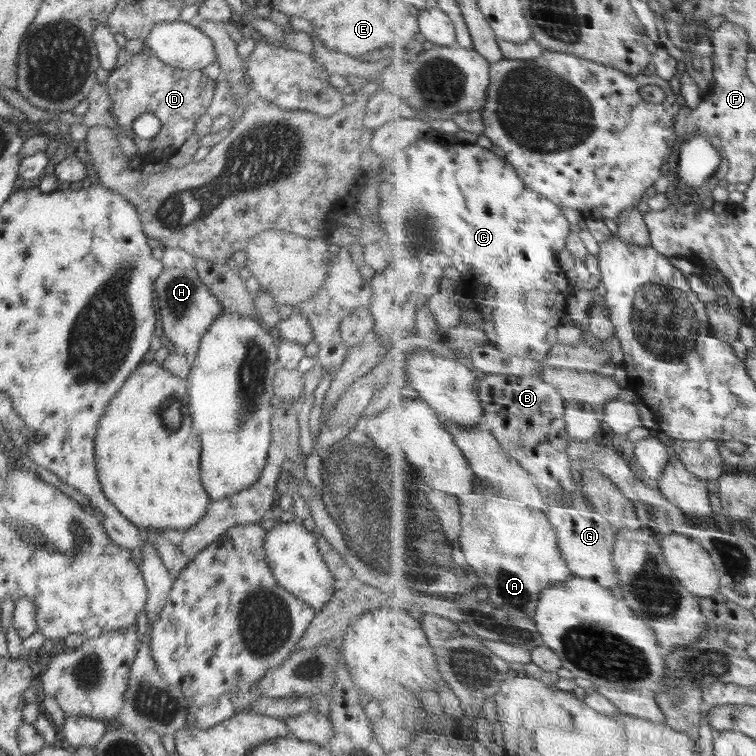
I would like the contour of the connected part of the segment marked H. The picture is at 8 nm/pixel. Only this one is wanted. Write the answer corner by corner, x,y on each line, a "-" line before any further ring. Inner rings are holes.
163,267
155,280
158,295
158,310
162,320
163,334
168,337
173,346
182,349
192,364
196,358
202,335
210,328
212,321
223,312
223,306
218,299
208,291
197,270

